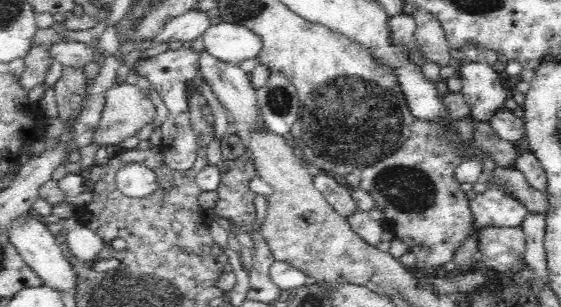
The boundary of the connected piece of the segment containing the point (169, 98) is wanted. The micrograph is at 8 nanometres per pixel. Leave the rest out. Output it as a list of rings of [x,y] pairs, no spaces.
[[[181,47],[176,50],[166,50],[163,53],[134,62],[133,68],[137,75],[144,75],[156,88],[160,98],[168,108],[166,120],[160,126],[162,138],[160,147],[162,149],[163,161],[172,169],[184,172],[192,168],[197,159],[197,136],[192,128],[190,120],[190,94],[199,92],[207,102],[212,111],[214,119],[214,136],[220,140],[226,135],[226,126],[230,122],[228,111],[214,94],[211,86],[199,71],[199,52],[191,48]]]

